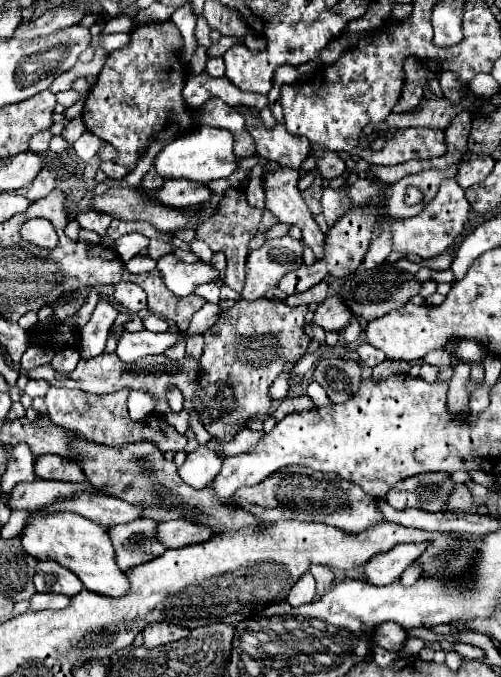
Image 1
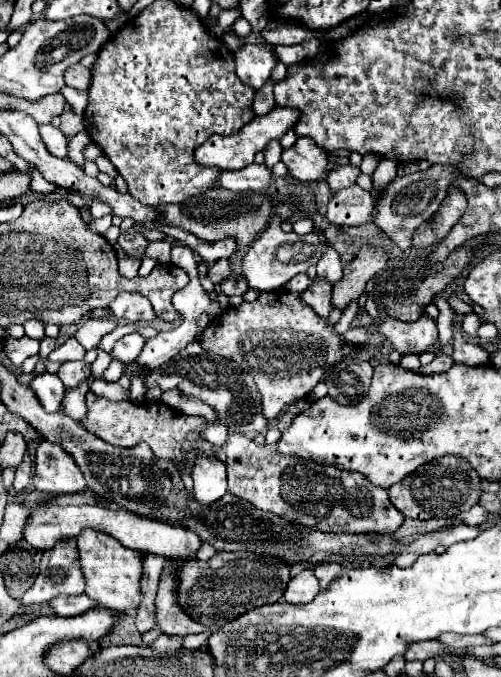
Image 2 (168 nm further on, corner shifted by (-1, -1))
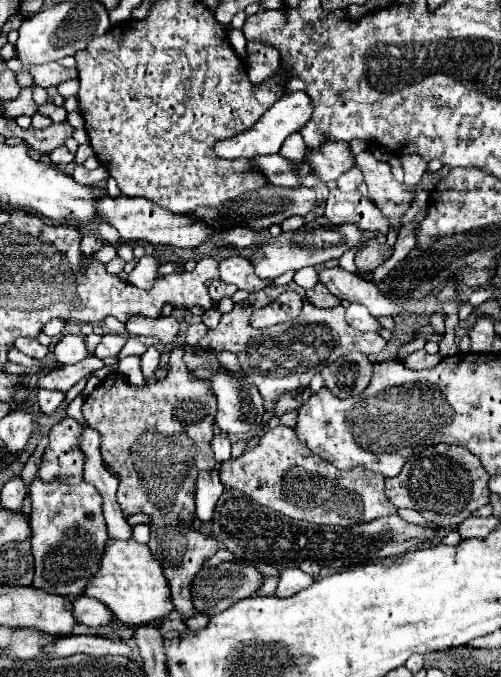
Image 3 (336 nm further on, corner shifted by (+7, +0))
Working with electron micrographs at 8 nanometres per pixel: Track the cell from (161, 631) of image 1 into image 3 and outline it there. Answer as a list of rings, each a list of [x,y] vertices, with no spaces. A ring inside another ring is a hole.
[[[181,347],[174,348],[170,353],[170,375],[158,383],[132,385],[120,373],[110,373],[84,401],[82,413],[86,423],[96,429],[102,437],[100,453],[106,469],[112,475],[118,475],[118,493],[116,499],[126,517],[134,513],[144,513],[150,517],[150,551],[156,561],[162,565],[164,575],[168,577],[174,609],[186,615],[194,613],[192,605],[192,581],[200,573],[204,561],[218,551],[218,539],[210,535],[202,535],[194,525],[194,493],[196,479],[200,471],[212,471],[216,467],[214,451],[210,441],[214,437],[214,419],[216,419],[216,395],[210,389],[208,379],[198,379],[183,361],[184,351]]]

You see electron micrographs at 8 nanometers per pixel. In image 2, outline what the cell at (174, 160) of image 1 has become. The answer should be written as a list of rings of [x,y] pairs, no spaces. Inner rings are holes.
[[[274,106],[272,112],[264,114],[264,116],[256,116],[252,118],[248,124],[244,124],[244,128],[240,128],[240,132],[234,132],[232,136],[210,136],[202,146],[194,148],[194,162],[200,166],[210,166],[210,168],[220,168],[220,170],[240,170],[248,164],[254,162],[254,154],[258,150],[264,150],[264,146],[270,140],[280,140],[284,136],[284,132],[288,128],[292,128],[298,120],[300,112],[296,108],[282,108],[282,106]]]

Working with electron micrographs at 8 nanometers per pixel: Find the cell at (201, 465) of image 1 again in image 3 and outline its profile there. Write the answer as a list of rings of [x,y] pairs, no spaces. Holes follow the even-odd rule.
[[[204,471],[198,477],[196,483],[196,517],[202,523],[210,523],[214,515],[214,507],[218,503],[218,497],[222,495],[224,485],[220,483],[220,477],[216,471]]]

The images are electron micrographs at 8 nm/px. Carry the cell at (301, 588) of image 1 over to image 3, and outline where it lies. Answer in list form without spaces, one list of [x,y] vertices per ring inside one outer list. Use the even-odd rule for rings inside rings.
[[[298,567],[296,569],[284,569],[280,573],[280,583],[278,583],[276,595],[278,597],[292,597],[294,593],[310,587],[312,583],[314,583],[314,579],[310,575],[306,575],[304,571],[300,571]]]

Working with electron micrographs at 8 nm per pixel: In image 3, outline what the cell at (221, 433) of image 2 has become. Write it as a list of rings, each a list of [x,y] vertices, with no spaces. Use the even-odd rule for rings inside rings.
[[[216,435],[212,439],[212,449],[216,453],[216,461],[218,463],[224,463],[230,459],[230,441],[228,437],[222,437],[222,435]]]

